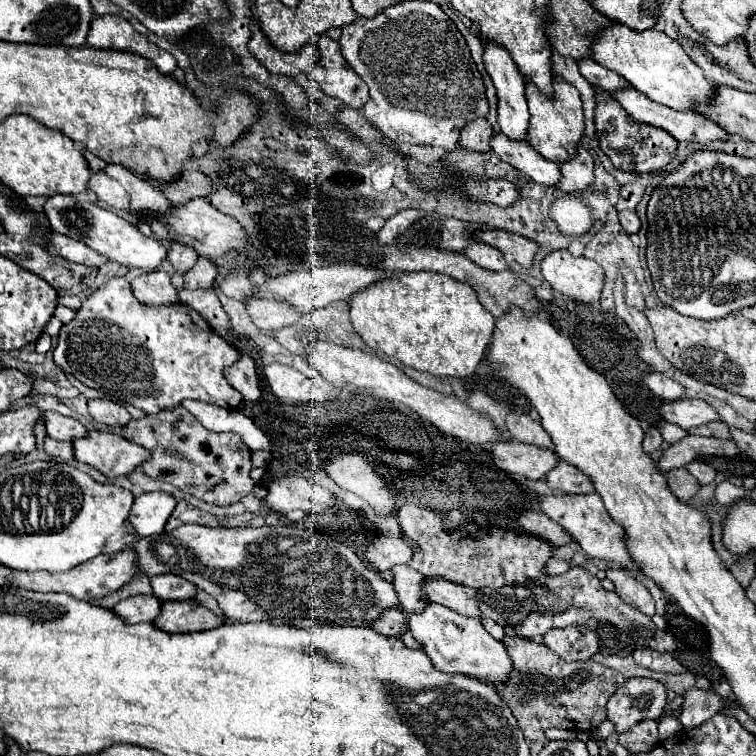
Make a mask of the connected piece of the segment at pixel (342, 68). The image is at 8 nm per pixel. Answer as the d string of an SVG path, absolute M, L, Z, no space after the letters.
M320 36L318 46L320 60L312 66L308 76L320 86L320 90L324 90L324 94L360 110L368 102L368 86L342 58L340 46L334 40Z

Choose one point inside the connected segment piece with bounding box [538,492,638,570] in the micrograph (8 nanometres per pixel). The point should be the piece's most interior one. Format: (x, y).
(583, 517)

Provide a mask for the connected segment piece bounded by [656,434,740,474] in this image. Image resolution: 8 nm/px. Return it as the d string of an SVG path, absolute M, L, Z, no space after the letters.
M688 434L680 442L672 444L656 464L664 474L668 474L670 470L686 466L688 462L692 462L698 456L728 456L728 458L734 458L738 454L740 454L740 450L738 450L736 442L730 440L730 438L720 440L720 438L704 438L704 436Z

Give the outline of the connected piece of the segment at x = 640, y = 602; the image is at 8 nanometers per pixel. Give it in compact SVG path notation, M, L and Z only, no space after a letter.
M606 568L606 578L610 578L616 586L616 594L628 602L630 606L638 608L646 616L654 616L654 598L646 590L646 586L630 576L628 572L620 568Z

